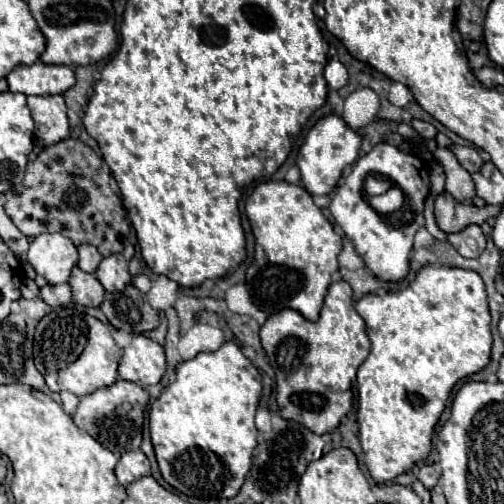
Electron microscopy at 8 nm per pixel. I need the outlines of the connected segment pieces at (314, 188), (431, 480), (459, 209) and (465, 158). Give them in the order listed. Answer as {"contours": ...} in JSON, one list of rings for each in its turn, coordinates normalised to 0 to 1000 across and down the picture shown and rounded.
{"contours":[[[[649,228],[633,236],[609,264],[605,284],[589,304],[589,331],[597,339],[601,371],[609,371],[617,387],[653,387],[665,375],[673,351],[681,347],[681,335],[708,319],[712,288],[716,288],[716,268],[692,256],[673,228]]],[[[843,923],[843,927],[835,927],[835,935],[831,935],[831,954],[847,966],[847,970],[859,970],[863,962],[867,962],[867,950],[871,950],[871,942],[867,942],[867,935],[855,927],[855,923]]],[[[887,379],[863,391],[863,435],[871,454],[879,454],[883,462],[919,458],[931,446],[958,446],[966,431],[982,431],[994,415],[998,411],[946,411],[935,403],[915,403]]],[[[891,288],[891,300],[911,315],[911,327],[927,335],[931,343],[946,339],[958,327],[958,315],[946,308],[938,292],[919,292],[919,288]]]]}

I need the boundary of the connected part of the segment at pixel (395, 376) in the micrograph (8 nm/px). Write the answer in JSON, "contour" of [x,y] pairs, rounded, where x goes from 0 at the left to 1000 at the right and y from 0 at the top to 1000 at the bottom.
{"contour":[[[843,526],[831,542],[827,554],[808,565],[808,573],[788,577],[788,581],[768,581],[760,589],[752,585],[724,585],[720,593],[712,593],[704,601],[708,621],[720,629],[724,645],[728,645],[728,669],[736,677],[736,700],[724,712],[724,720],[708,732],[708,768],[712,768],[712,812],[708,812],[708,839],[712,839],[712,875],[720,883],[720,899],[724,899],[724,923],[732,942],[742,950],[744,958],[764,958],[784,950],[788,942],[804,938],[808,931],[815,931],[823,919],[831,919],[835,911],[843,911],[855,899],[855,859],[887,804],[891,780],[899,772],[899,764],[919,752],[931,748],[946,736],[954,736],[966,720],[970,720],[970,696],[974,696],[974,629],[970,629],[970,609],[966,609],[966,581],[962,581],[962,565],[958,554],[942,542],[942,538],[927,538],[927,534],[911,534],[911,530],[883,530],[883,526]]]}

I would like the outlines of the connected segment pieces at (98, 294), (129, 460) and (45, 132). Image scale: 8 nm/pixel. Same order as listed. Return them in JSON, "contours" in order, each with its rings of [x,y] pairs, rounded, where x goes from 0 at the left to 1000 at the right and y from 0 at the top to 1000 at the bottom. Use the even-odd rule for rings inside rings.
{"contours":[[[[145,530],[137,565],[145,573],[145,597],[169,609],[196,609],[204,601],[204,565],[185,542],[169,542],[157,530]]],[[[252,895],[236,911],[236,919],[228,927],[228,942],[240,962],[256,962],[260,954],[268,954],[276,946],[296,942],[296,931],[300,931],[300,923],[280,895]]],[[[121,188],[54,192],[65,240],[69,240],[69,280],[81,292],[109,288],[137,272],[133,212]]]]}

